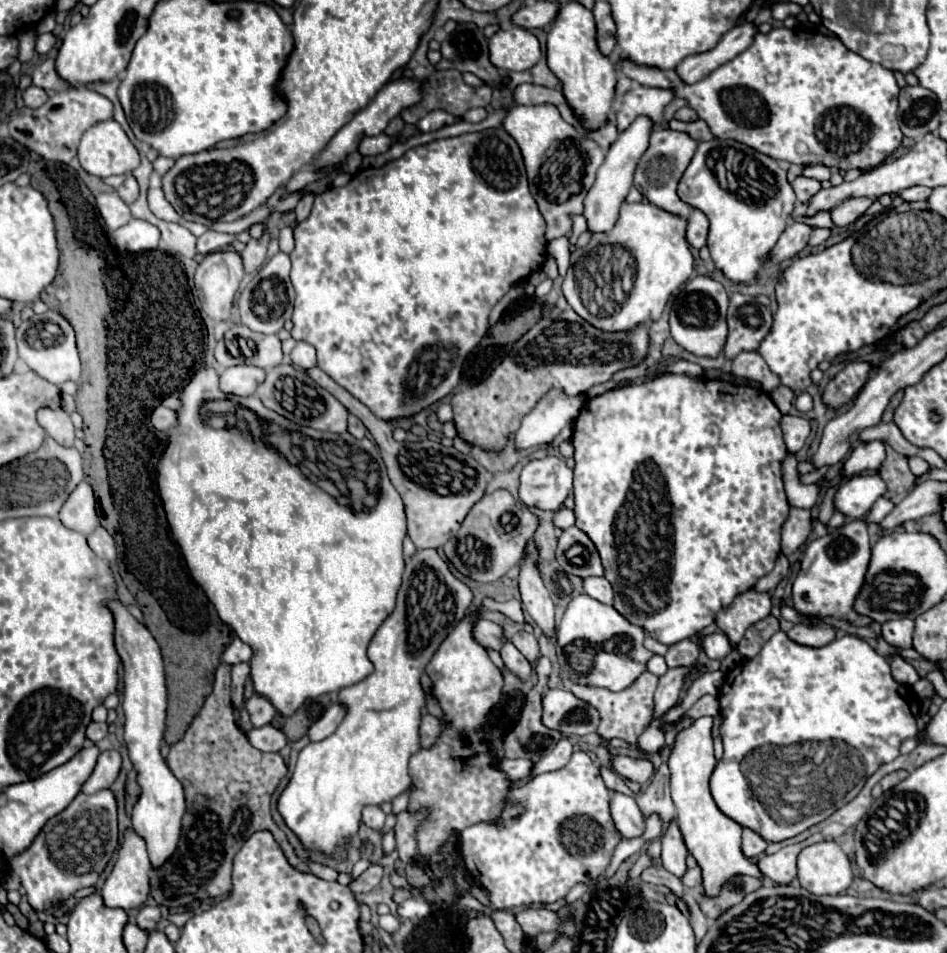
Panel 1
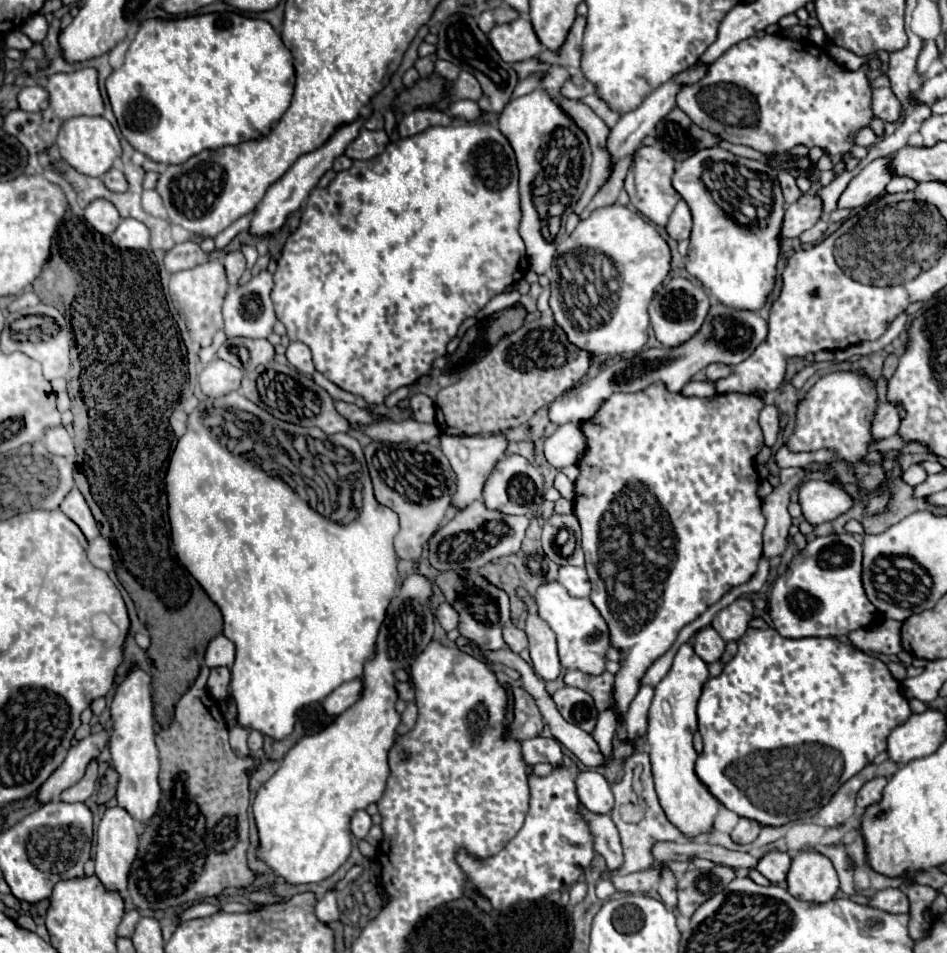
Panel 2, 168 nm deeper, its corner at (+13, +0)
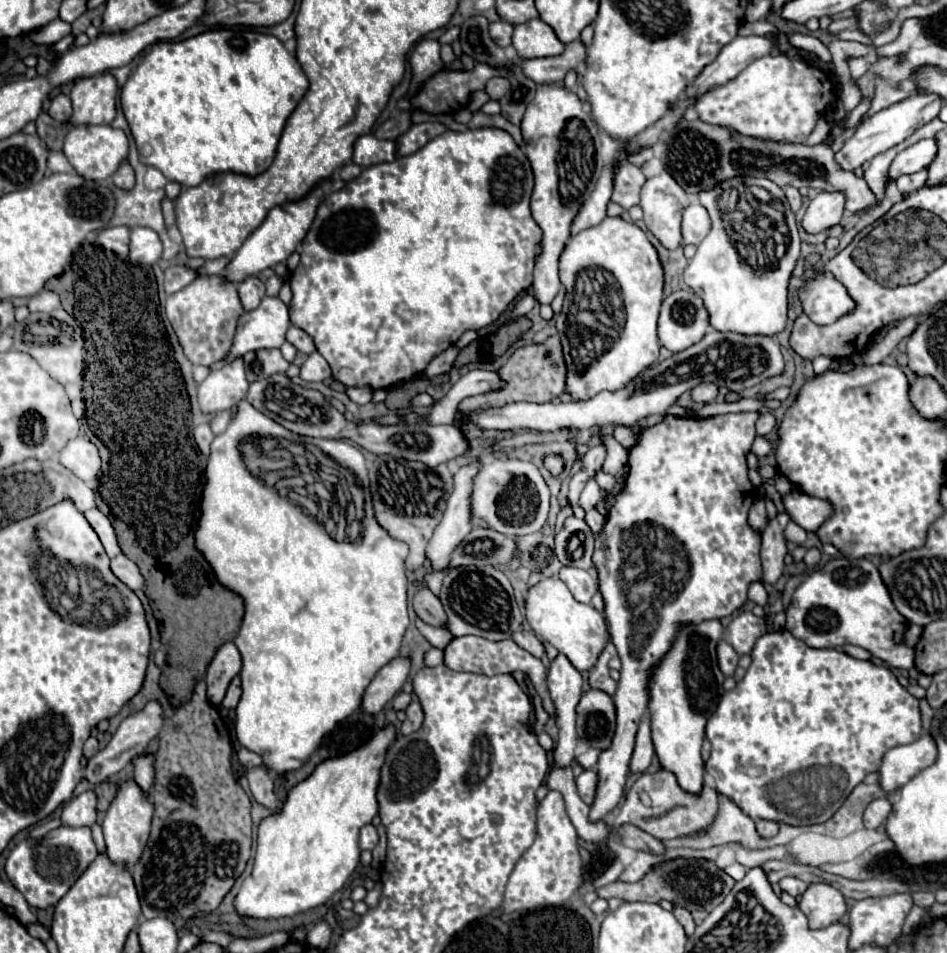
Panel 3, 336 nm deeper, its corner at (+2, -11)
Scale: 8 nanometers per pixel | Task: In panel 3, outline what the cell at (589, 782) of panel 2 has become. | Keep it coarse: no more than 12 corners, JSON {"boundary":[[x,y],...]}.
{"boundary":[[591,769],[575,779],[577,793],[587,805],[593,803],[597,773]]}

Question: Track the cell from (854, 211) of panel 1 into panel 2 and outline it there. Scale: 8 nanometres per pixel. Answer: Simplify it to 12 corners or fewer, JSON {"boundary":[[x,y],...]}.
{"boundary":[[888,158],[870,162],[842,192],[838,208],[858,208],[884,192]]}

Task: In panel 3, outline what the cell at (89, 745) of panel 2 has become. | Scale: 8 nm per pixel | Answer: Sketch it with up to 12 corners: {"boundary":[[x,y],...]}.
{"boundary":[[149,701],[123,719],[85,767],[91,783],[119,773],[163,729],[163,707]]}

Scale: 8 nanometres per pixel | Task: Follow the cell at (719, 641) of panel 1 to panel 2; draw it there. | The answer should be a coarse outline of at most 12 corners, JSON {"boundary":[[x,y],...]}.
{"boundary":[[702,628],[692,646],[706,664],[720,660],[726,642]]}

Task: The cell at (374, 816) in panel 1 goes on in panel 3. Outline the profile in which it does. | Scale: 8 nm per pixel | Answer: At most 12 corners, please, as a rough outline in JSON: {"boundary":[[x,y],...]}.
{"boundary":[[365,825],[359,847],[371,851],[379,841],[377,829]]}

